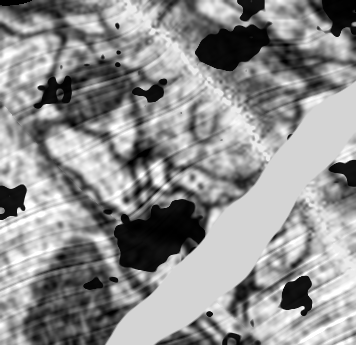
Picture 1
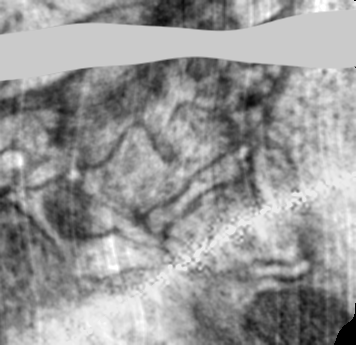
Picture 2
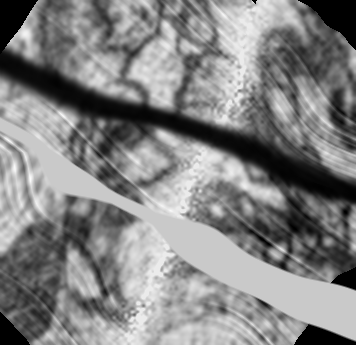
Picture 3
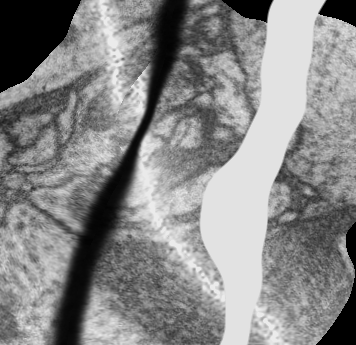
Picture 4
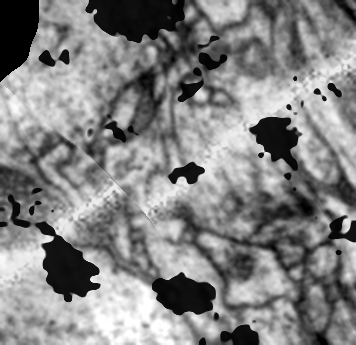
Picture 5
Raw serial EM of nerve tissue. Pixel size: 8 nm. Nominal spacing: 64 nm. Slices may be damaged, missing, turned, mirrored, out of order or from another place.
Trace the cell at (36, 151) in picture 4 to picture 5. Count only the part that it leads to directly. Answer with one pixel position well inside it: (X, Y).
(322, 262)

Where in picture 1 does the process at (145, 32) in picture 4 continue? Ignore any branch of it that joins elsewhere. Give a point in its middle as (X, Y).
(217, 11)

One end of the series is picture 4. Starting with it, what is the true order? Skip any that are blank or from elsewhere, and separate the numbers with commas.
4, 1, 2, 5, 3

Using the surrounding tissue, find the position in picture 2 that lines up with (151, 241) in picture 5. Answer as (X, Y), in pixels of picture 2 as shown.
(117, 264)

